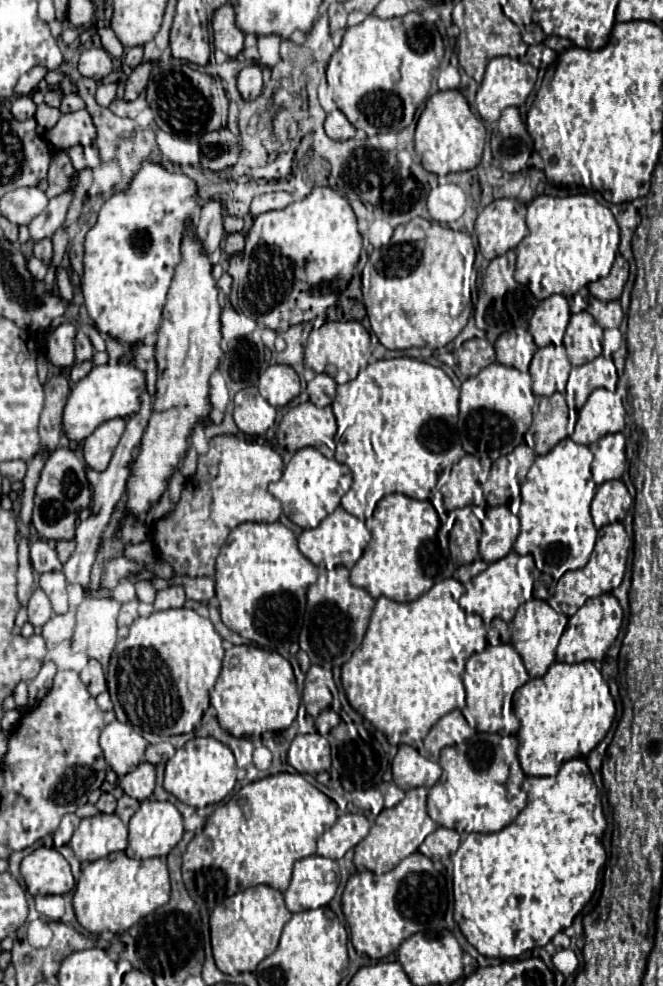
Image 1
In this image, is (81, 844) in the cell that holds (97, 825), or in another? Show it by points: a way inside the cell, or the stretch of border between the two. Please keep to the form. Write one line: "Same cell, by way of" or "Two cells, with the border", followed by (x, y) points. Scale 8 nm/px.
Same cell, by way of (92, 843)

